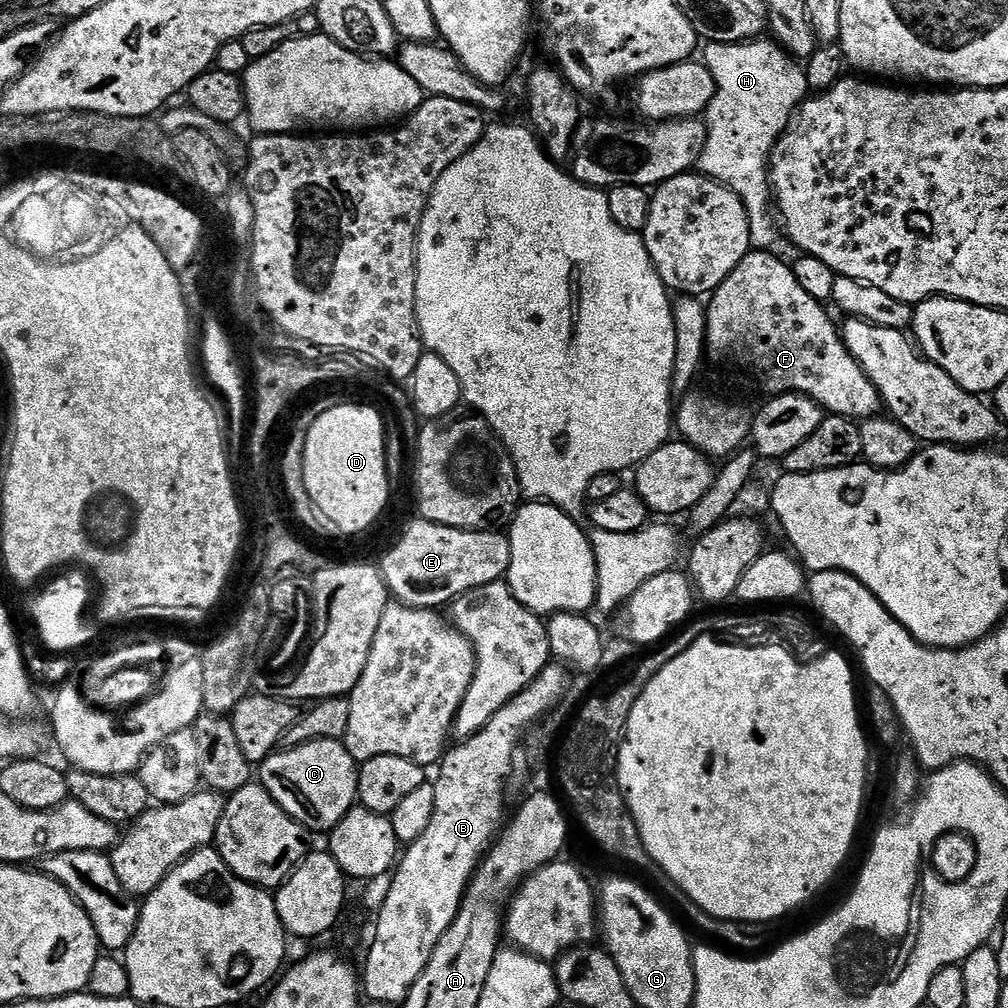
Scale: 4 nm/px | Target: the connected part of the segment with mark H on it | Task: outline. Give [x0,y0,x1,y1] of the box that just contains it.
[698,38,809,250]

